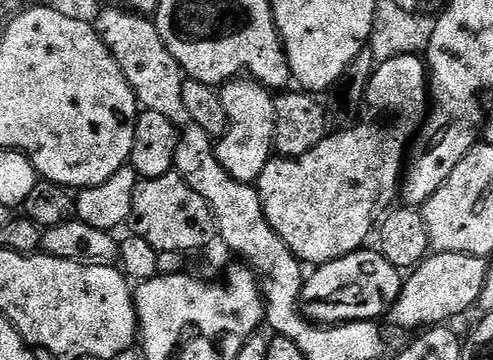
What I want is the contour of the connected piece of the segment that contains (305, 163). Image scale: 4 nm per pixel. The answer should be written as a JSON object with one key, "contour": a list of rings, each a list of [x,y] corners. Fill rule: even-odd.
{"contour":[[[416,54],[396,56],[388,61],[377,63],[371,78],[368,79],[366,103],[363,105],[362,111],[364,111],[364,121],[361,124],[356,124],[353,128],[346,129],[345,132],[333,131],[325,136],[322,142],[318,142],[318,146],[314,146],[314,150],[310,150],[301,156],[280,156],[279,158],[268,160],[266,162],[266,170],[262,170],[262,174],[257,178],[254,185],[256,191],[260,194],[262,210],[270,222],[270,226],[276,231],[278,238],[282,238],[282,242],[286,242],[286,246],[296,255],[297,260],[305,265],[319,266],[321,264],[329,264],[331,260],[337,260],[351,252],[361,251],[367,245],[364,243],[367,242],[368,235],[371,232],[373,235],[374,229],[377,227],[378,217],[376,218],[375,212],[379,210],[380,204],[390,203],[395,196],[397,199],[398,189],[401,187],[402,177],[406,171],[406,157],[409,155],[412,141],[420,133],[420,128],[424,125],[424,119],[426,119],[430,111],[430,85],[428,83],[427,63]]]}

